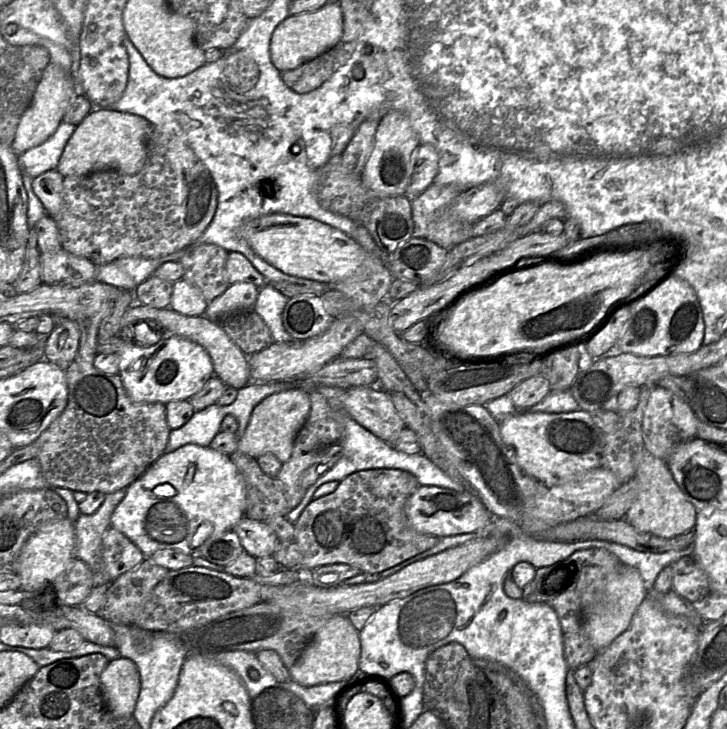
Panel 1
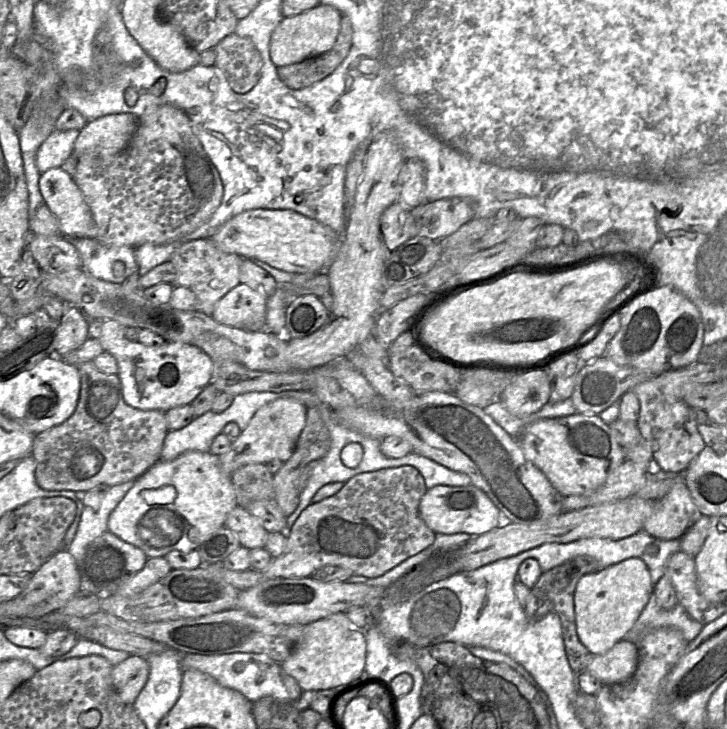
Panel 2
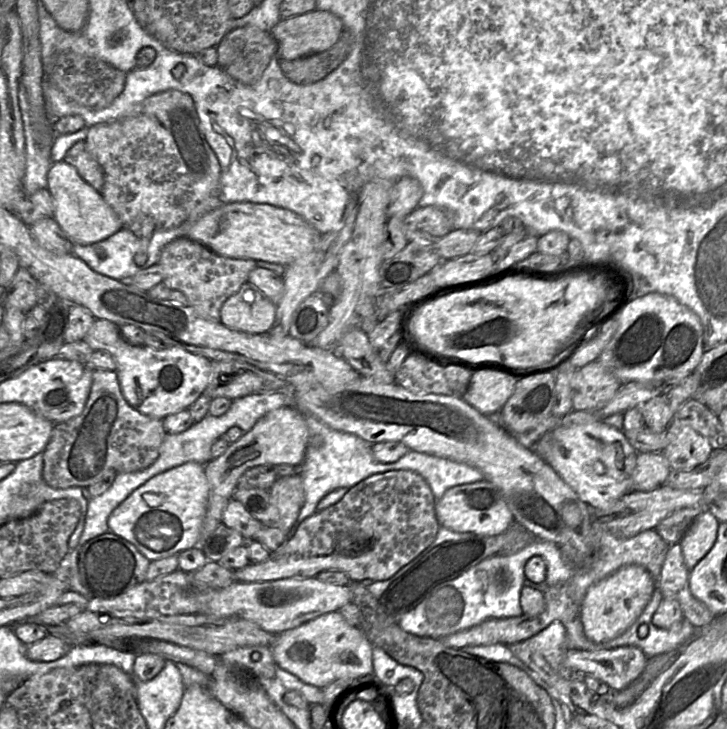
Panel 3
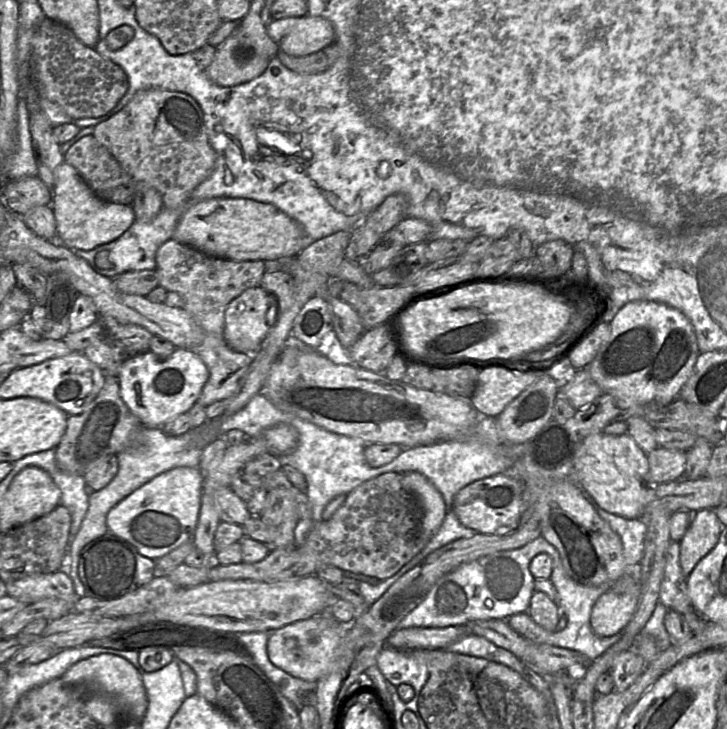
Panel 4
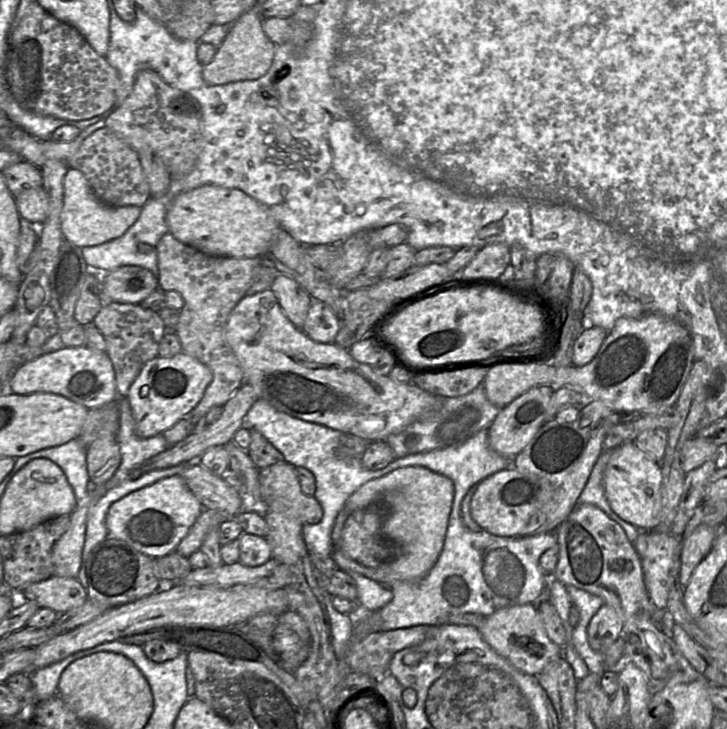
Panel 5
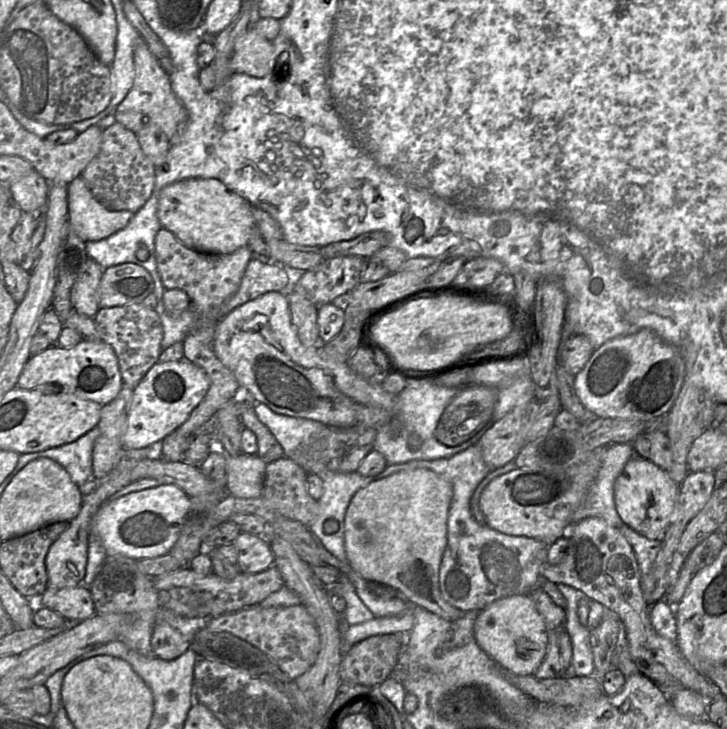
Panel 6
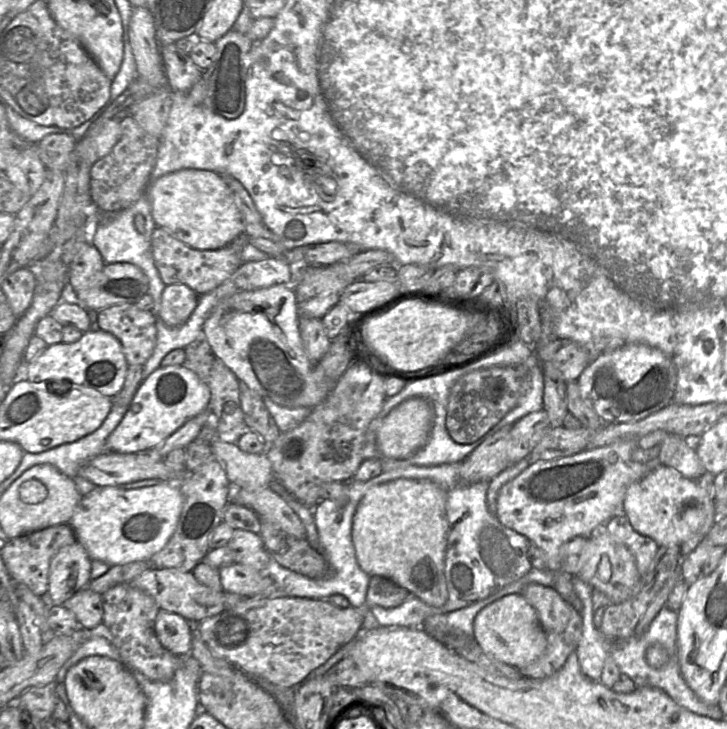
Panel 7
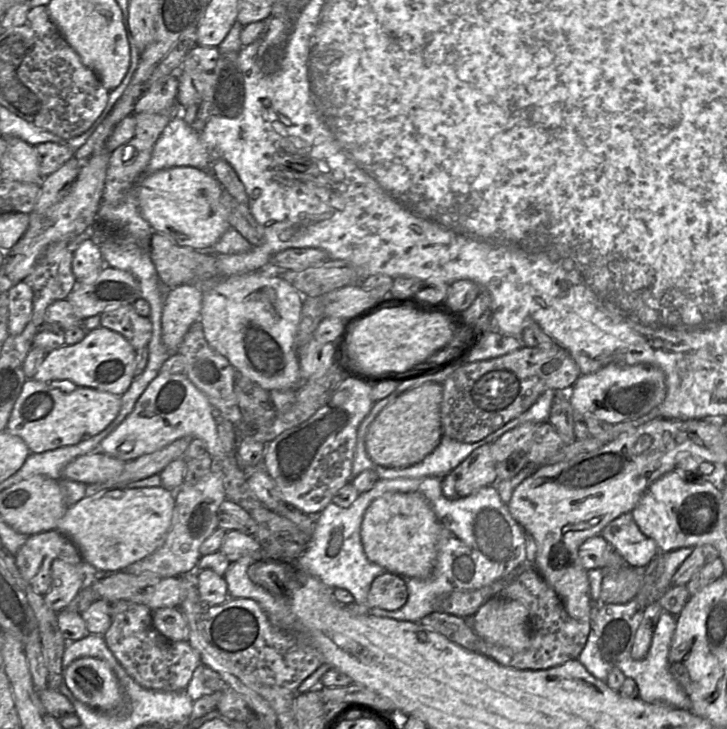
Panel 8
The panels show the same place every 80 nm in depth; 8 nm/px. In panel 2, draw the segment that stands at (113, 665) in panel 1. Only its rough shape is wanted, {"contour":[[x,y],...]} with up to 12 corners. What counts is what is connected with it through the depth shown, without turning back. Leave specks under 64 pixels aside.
{"contour":[[141,656],[112,667],[120,699],[134,704],[149,676]]}

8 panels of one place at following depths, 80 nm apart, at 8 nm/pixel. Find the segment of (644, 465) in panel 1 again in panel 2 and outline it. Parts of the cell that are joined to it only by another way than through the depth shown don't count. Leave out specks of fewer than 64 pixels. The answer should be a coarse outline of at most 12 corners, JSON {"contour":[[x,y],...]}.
{"contour":[[683,480],[656,501],[643,525],[680,539],[701,513]]}

